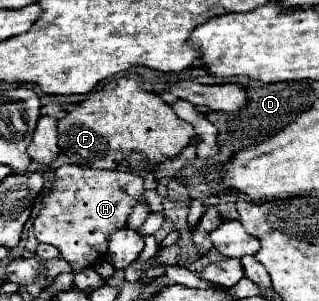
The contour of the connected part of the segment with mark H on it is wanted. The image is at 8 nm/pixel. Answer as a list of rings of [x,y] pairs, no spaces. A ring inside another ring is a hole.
[[[73,164],[59,166],[55,180],[65,182],[53,182],[51,192],[43,196],[43,208],[33,222],[35,238],[55,246],[73,270],[83,270],[107,254],[107,234],[123,228],[137,200],[145,200],[144,181],[135,174],[79,168]],[[93,178],[103,178],[103,182],[93,186]]]

